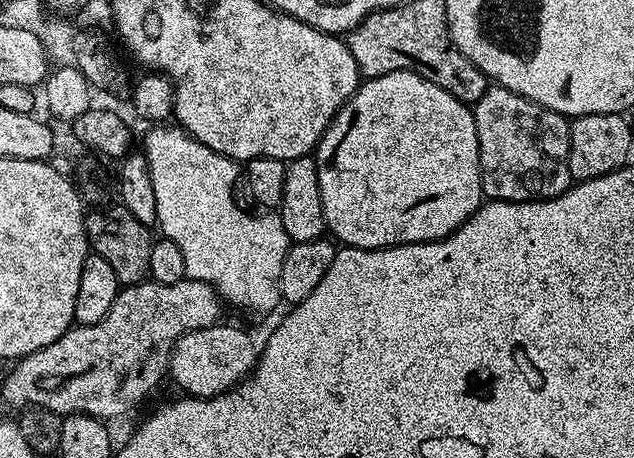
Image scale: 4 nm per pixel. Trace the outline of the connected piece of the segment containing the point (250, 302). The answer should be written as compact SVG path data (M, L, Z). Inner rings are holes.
M154 124L149 127L151 130L146 134L146 147L144 153L146 156L146 167L152 176L152 192L156 192L156 216L158 217L157 225L162 226L161 233L171 242L180 248L181 255L184 256L184 268L186 269L187 278L195 278L204 284L208 284L216 293L223 303L231 302L234 306L239 306L242 310L255 310L258 314L266 314L269 310L274 310L280 306L280 268L284 268L284 256L291 246L290 237L284 232L284 224L278 219L277 213L274 212L258 212L262 214L249 214L246 210L241 210L236 203L230 199L230 185L234 182L234 177L239 177L240 170L236 165L235 159L218 154L212 148L208 148L204 144L200 144L200 140L196 140L185 130L174 124Z

